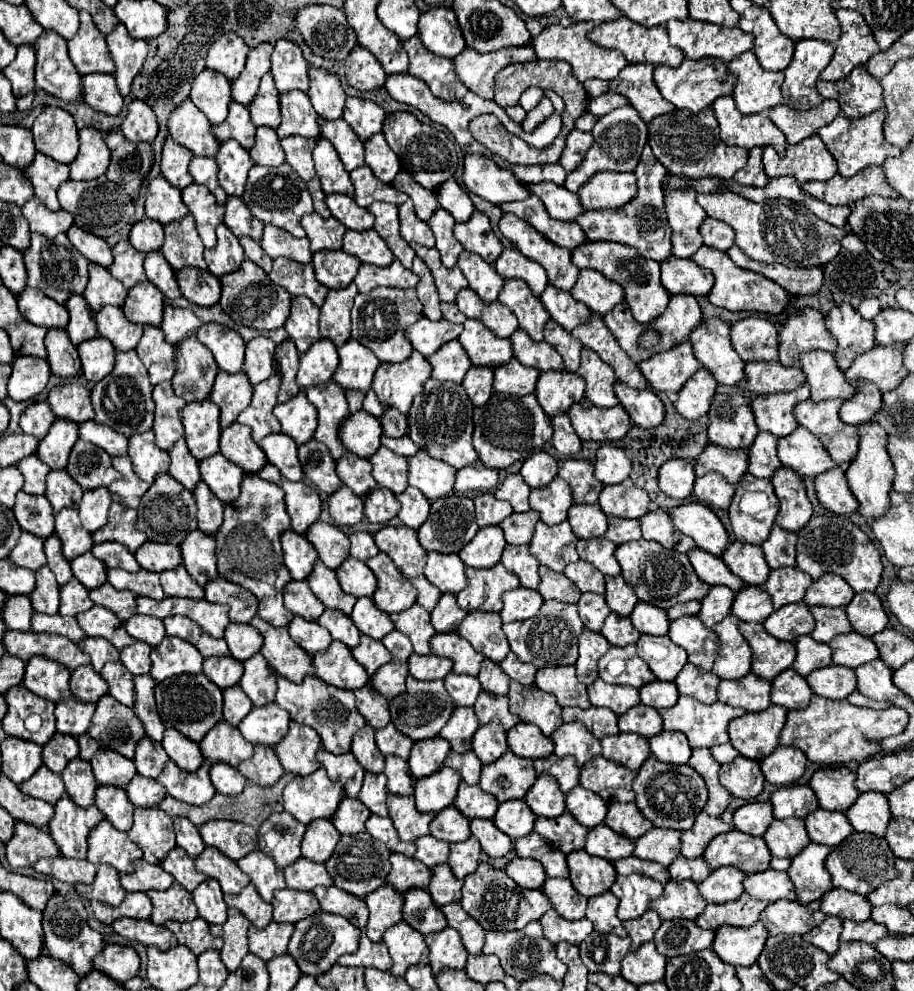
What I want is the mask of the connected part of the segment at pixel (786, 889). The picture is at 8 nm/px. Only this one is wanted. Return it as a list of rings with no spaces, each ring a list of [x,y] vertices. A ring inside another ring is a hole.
[[[768,868],[766,872],[758,872],[752,876],[746,876],[744,880],[744,890],[758,900],[768,900],[768,902],[776,902],[780,898],[786,900],[794,900],[794,884],[790,882],[786,872],[778,872]]]

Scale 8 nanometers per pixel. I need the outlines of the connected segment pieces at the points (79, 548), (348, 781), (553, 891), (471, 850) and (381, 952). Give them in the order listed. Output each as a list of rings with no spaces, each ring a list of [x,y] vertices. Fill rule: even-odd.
[[[68,508],[56,514],[56,534],[62,540],[62,552],[66,560],[80,556],[94,546],[92,534],[82,528],[76,508]]]
[[[320,748],[318,752],[318,762],[326,768],[328,778],[334,782],[342,782],[346,788],[346,796],[348,798],[356,798],[360,788],[362,788],[362,778],[364,778],[364,768],[360,766],[360,762],[352,756],[352,752],[346,754],[332,754],[324,748]]]
[[[546,878],[546,882],[542,884],[542,892],[550,898],[554,910],[562,918],[568,918],[568,920],[584,918],[584,910],[586,910],[588,898],[580,896],[572,888],[570,880],[564,880],[564,878]]]
[[[474,836],[468,838],[466,842],[450,844],[448,864],[452,866],[456,878],[466,878],[468,874],[472,874],[478,866],[478,858],[480,858],[480,844]]]
[[[366,934],[360,936],[360,948],[354,954],[344,954],[338,958],[340,966],[374,966],[378,970],[390,970],[392,958],[382,942],[372,942]]]

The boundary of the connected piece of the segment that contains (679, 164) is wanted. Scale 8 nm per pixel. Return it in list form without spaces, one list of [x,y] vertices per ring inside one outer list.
[[[674,110],[670,114],[656,116],[648,124],[648,144],[654,156],[666,166],[670,174],[686,176],[686,178],[732,178],[748,158],[748,150],[744,148],[728,148],[718,136],[718,122],[712,110],[702,110],[698,114],[688,110]]]

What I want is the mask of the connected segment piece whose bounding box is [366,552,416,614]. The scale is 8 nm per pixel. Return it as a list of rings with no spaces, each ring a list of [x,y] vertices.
[[[384,552],[366,560],[366,564],[378,580],[378,588],[372,600],[376,602],[380,610],[384,610],[386,614],[402,612],[402,610],[408,610],[416,602],[416,590],[412,588],[408,580],[404,580],[400,570]]]

